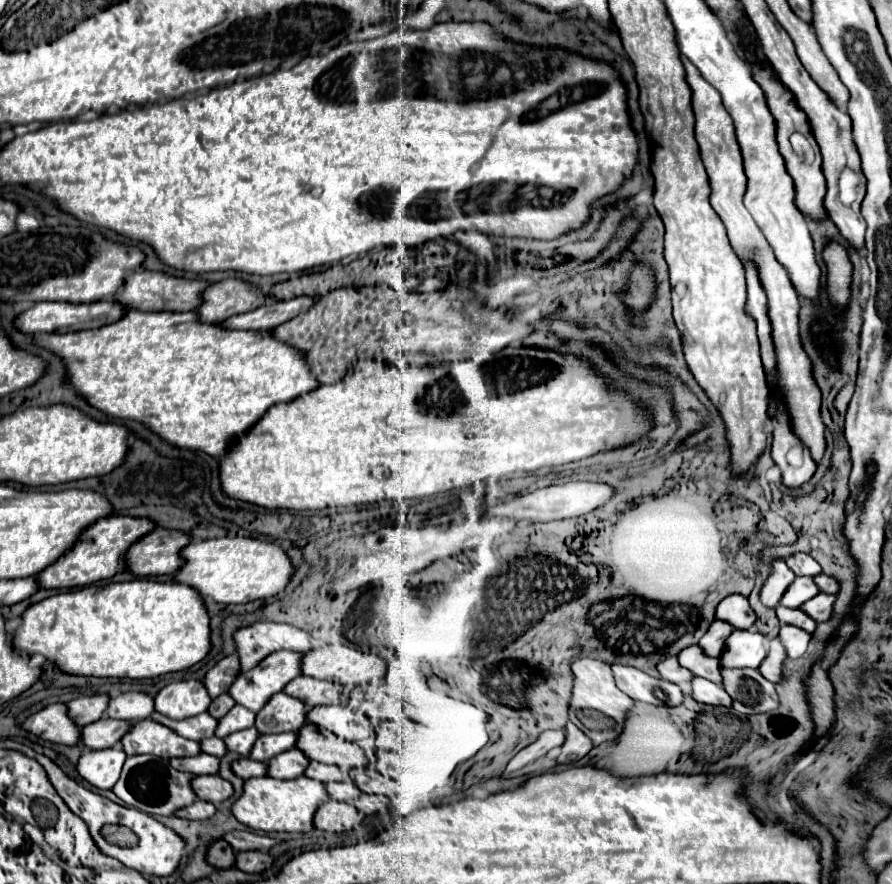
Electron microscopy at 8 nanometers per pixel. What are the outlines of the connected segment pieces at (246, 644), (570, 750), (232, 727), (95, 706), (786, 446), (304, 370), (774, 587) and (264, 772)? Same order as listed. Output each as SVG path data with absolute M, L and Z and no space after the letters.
M256 622L236 632L236 644L242 670L246 672L278 650L294 650L302 654L310 652L310 634L290 624Z
M572 722L566 724L566 742L558 756L560 764L574 764L592 750L592 740Z
M234 706L224 718L220 718L220 726L216 728L218 738L226 738L232 732L252 728L256 722L256 714L244 706Z
M108 694L82 696L82 698L68 702L68 710L70 710L74 722L78 722L78 726L88 726L88 724L92 724L104 716L108 704L110 704Z
M780 410L780 414L774 418L772 460L782 470L782 482L790 490L810 482L816 472L816 464L812 462L808 448L802 446L802 442L792 434L784 410Z
M130 310L120 322L102 326L102 328L94 328L94 330L78 330L78 332L66 332L66 334L40 334L36 336L36 342L56 354L62 356L70 380L74 384L74 388L86 396L86 400L100 408L102 412L114 416L114 418L130 418L130 420L140 420L146 426L150 426L156 434L160 434L164 440L180 446L180 448L190 448L190 450L204 450L214 458L222 458L240 436L244 436L246 432L252 430L252 426L258 424L258 420L268 412L270 406L282 404L282 402L290 402L302 394L308 394L316 388L322 386L322 382L318 380L318 376L314 374L314 368L310 364L310 356L308 352L290 346L278 338L272 336L272 332L254 332L254 330L230 330L224 328L222 324L210 324L210 322L202 322L198 312L140 312L140 310Z
M776 560L774 562L774 570L772 574L768 576L762 592L760 592L760 600L764 606L768 608L778 608L780 606L780 600L782 596L786 594L788 586L794 582L794 572L786 566L784 560Z
M248 756L248 758L240 758L240 760L232 762L232 772L244 780L256 778L256 776L268 776L268 764L258 762Z

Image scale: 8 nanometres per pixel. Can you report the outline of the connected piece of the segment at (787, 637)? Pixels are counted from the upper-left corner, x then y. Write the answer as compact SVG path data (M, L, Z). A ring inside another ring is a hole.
M782 624L782 628L780 628L780 640L784 642L788 658L800 658L808 650L812 634L802 630L802 628L798 628L798 626Z

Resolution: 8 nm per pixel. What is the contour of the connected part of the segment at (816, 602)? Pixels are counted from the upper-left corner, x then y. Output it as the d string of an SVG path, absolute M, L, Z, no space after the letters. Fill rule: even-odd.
M818 594L818 598L808 600L802 610L806 614L812 614L812 618L816 618L816 622L826 622L832 616L836 604L836 596L834 594Z

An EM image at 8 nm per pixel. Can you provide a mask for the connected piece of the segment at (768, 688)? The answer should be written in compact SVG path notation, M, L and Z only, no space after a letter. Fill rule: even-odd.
M724 668L722 686L734 700L732 708L744 716L770 712L780 704L776 686L754 668Z

